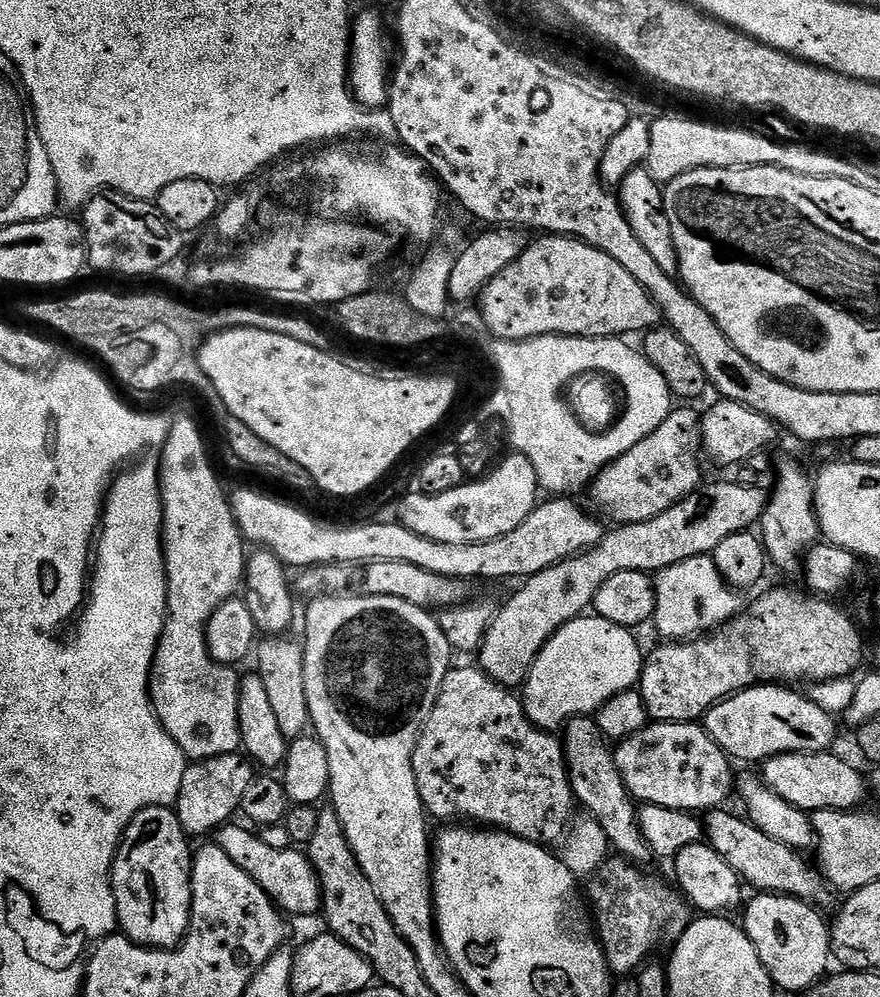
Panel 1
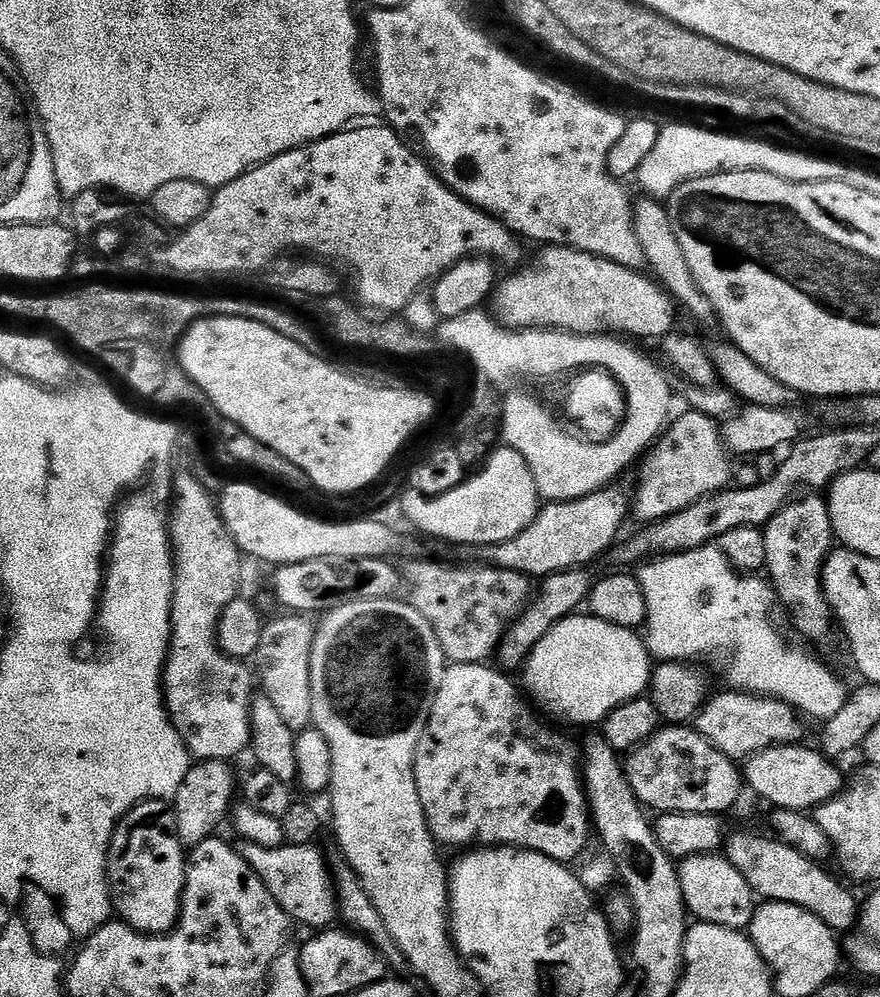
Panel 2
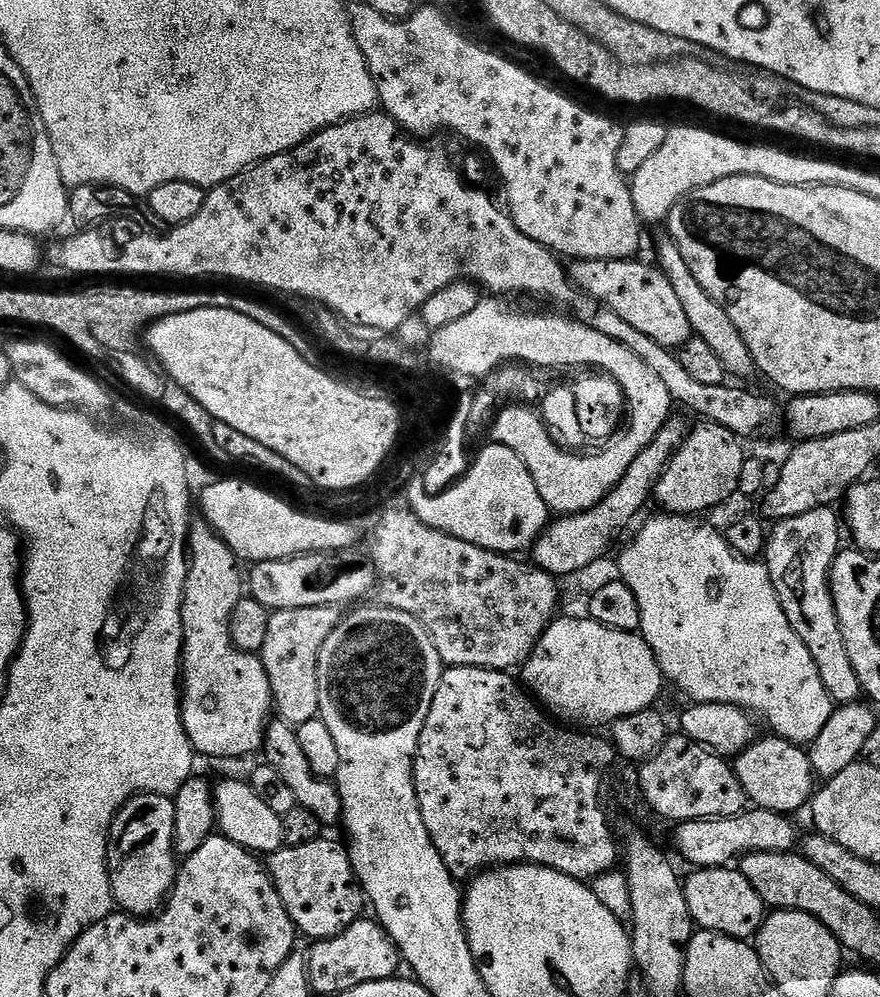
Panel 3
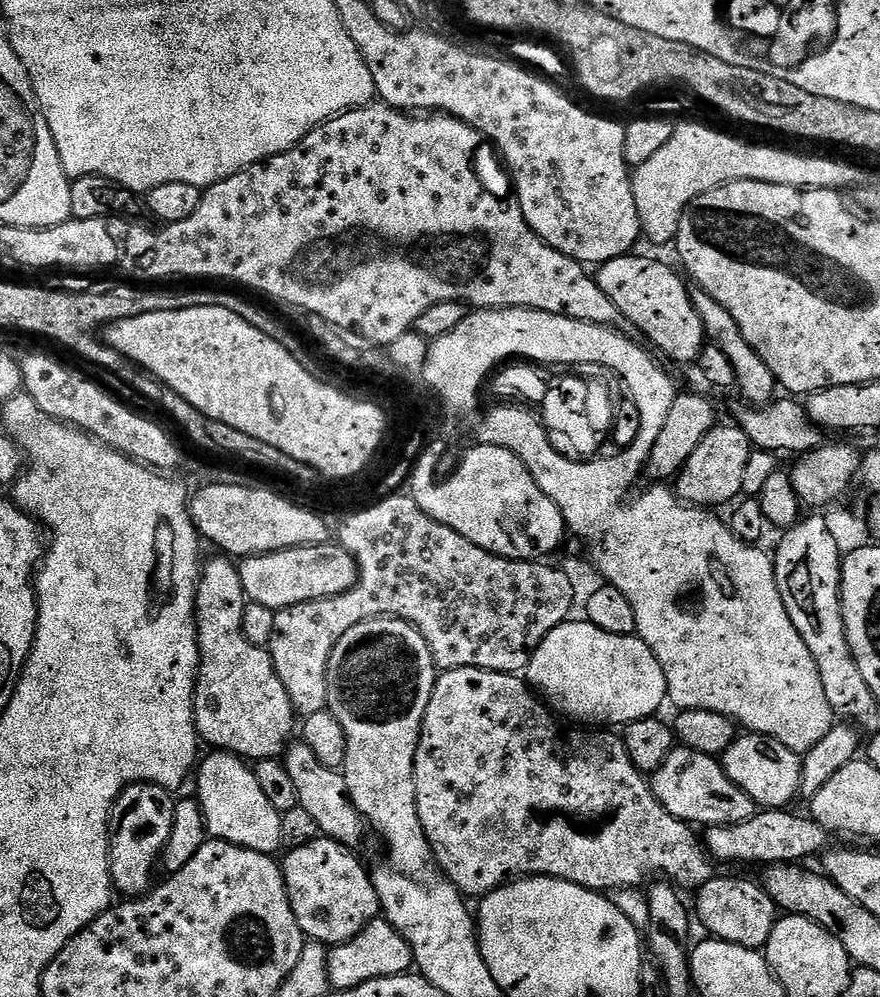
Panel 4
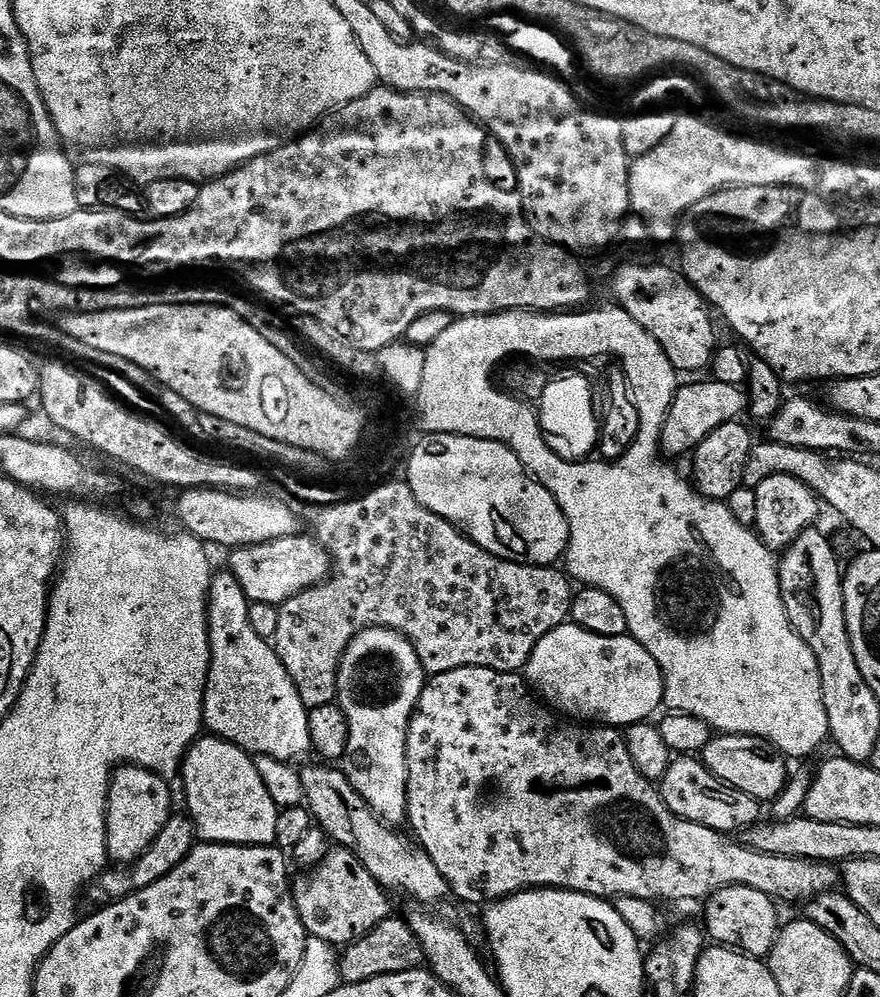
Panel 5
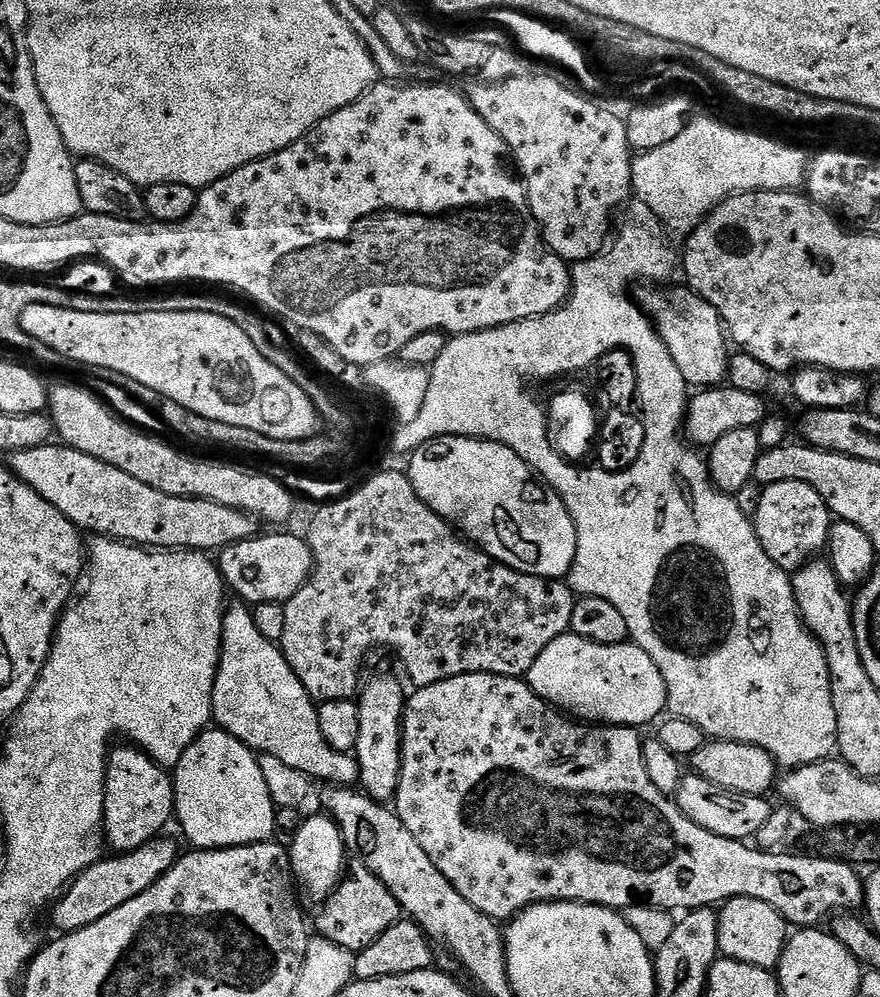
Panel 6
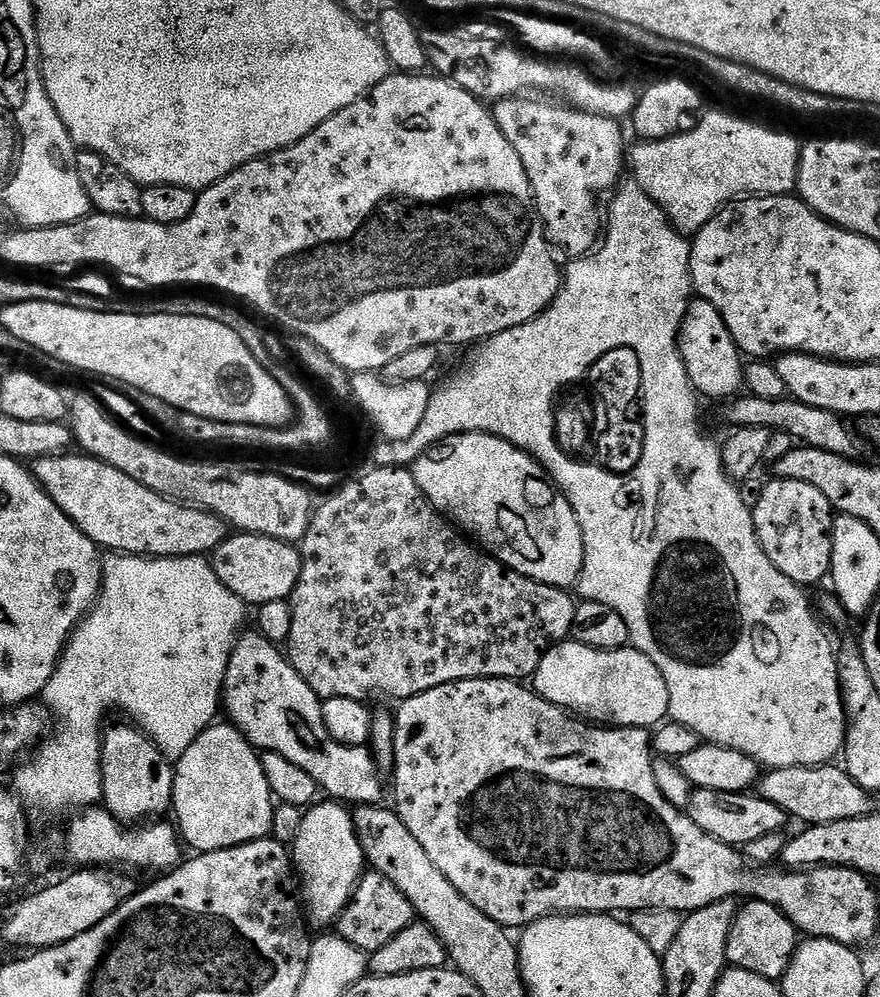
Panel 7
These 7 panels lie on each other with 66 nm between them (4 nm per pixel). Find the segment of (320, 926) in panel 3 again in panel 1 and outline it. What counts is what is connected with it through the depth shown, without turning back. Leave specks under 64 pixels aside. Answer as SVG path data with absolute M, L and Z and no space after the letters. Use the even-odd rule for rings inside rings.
M229 822L215 833L214 843L222 850L226 850L229 858L234 858L235 864L246 870L262 890L272 900L272 903L280 909L281 913L292 916L312 916L321 911L320 903L320 880L316 877L316 872L312 869L307 855L295 847L286 849L274 849L268 846L260 834L252 833L251 827L243 823Z

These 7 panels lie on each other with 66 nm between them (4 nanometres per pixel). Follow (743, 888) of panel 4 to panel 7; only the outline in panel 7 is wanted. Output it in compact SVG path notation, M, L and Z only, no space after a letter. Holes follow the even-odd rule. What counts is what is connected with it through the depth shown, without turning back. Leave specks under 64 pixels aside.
M752 898L748 904L736 913L736 921L732 924L730 938L726 942L726 958L733 968L750 970L754 974L762 974L762 978L779 981L784 971L788 969L788 962L796 950L798 933L795 926L774 906Z

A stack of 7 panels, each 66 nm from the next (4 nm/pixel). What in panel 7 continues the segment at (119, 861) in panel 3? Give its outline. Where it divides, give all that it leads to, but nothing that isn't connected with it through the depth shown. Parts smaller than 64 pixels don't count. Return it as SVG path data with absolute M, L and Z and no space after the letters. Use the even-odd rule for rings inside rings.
M131 723L105 727L100 741L100 773L102 774L103 807L125 826L160 818L172 807L175 774L173 765L158 750L145 732Z

